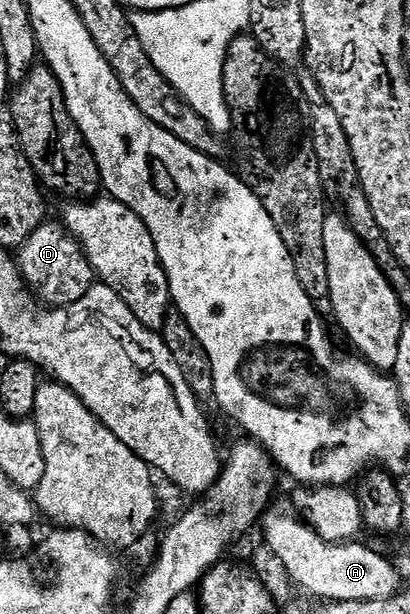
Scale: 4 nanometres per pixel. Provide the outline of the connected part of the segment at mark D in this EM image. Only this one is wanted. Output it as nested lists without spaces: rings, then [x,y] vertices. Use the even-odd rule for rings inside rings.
[[[44,221],[18,247],[17,261],[23,280],[33,291],[36,299],[42,300],[48,307],[72,306],[81,296],[85,296],[96,285],[95,269],[89,264],[79,241],[68,234],[58,221]]]

